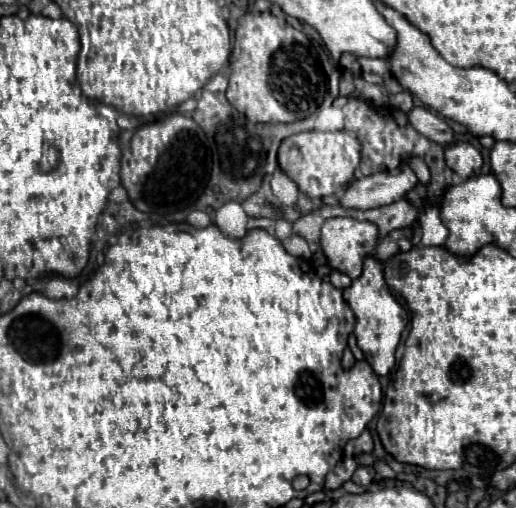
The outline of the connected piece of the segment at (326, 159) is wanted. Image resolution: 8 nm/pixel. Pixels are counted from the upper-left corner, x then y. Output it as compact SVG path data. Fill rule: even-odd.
M304 131L286 137L278 149L280 169L310 199L334 195L340 187L344 189L354 177L354 169L358 167L358 163L360 163L360 143L348 131L334 131L334 133Z

